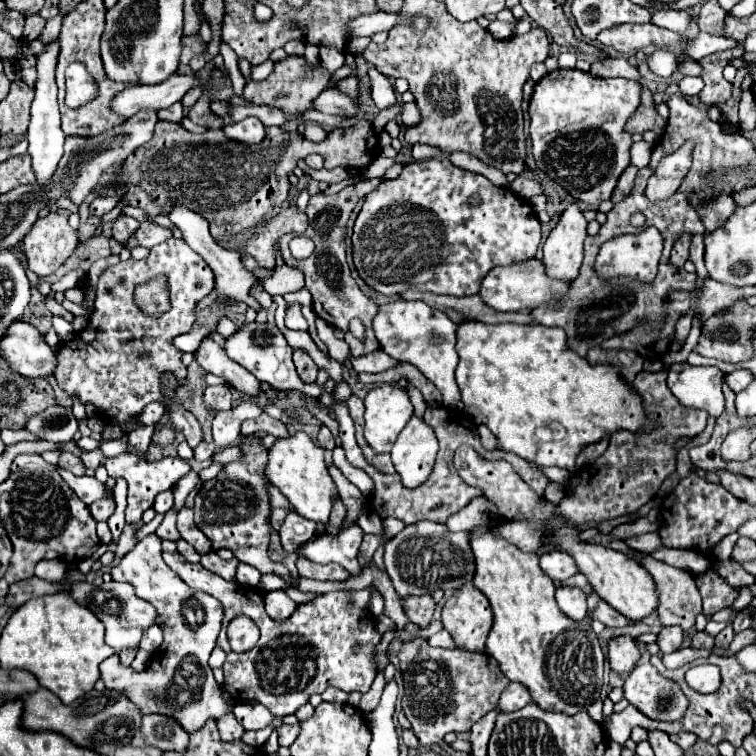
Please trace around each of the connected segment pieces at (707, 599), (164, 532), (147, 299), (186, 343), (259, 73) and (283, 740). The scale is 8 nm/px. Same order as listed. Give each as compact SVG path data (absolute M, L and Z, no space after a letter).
M712 568L706 574L694 576L694 580L698 582L706 616L712 616L722 608L732 606L732 602L738 598L738 592L730 584L720 580L720 576Z
M170 508L170 510L164 514L164 520L162 520L162 524L158 526L156 534L158 534L160 538L168 538L168 540L178 540L178 538L180 538L180 534L178 534L178 530L176 530L176 510L174 510L174 508Z
M154 278L154 280L138 286L138 290L134 292L134 298L136 298L138 306L152 316L158 316L170 308L166 282L162 282L162 278Z
M190 330L190 332L186 332L186 334L180 334L180 336L176 336L174 338L174 346L178 348L178 350L182 350L182 352L194 352L196 348L198 348L198 342L206 336L206 334L210 334L210 330Z
M266 60L264 64L252 68L252 80L266 80L272 74L272 70L274 70L274 62Z
M296 722L296 724L282 724L278 728L278 742L282 746L290 746L296 740L298 734L300 734L300 722Z

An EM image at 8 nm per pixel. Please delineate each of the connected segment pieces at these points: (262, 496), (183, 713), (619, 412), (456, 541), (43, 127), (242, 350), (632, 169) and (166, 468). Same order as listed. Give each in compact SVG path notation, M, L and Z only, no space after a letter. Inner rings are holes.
M242 438L238 446L242 448L246 458L226 464L214 480L204 482L198 490L194 506L194 514L198 514L198 518L194 518L196 526L208 536L214 550L228 548L240 562L256 566L262 574L274 572L282 578L290 578L290 572L282 564L274 564L266 554L270 542L270 532L266 526L266 518L270 516L270 504L264 488L266 448L260 446L258 438Z
M150 534L140 540L110 570L110 574L116 582L130 582L140 598L146 598L150 600L150 604L154 604L158 612L158 626L164 632L164 652L156 652L152 656L152 662L142 672L134 672L132 668L120 666L116 656L106 658L100 664L106 688L124 690L128 698L140 706L142 714L158 712L176 718L189 734L202 728L208 718L220 718L232 712L236 702L224 696L212 676L212 668L208 666L208 656L214 650L220 632L222 604L206 592L192 590L182 578L178 578L178 574L174 574L174 570L166 566L166 562L162 560L160 538L156 534ZM186 656L194 656L198 660L198 674L192 674L192 678L180 666ZM190 684L196 688L194 694L190 694Z
M478 320L460 322L456 330L456 352L460 356L456 366L456 382L462 392L464 412L474 424L486 424L498 438L498 448L514 452L524 460L544 466L574 468L578 452L604 434L616 428L650 430L650 422L642 414L640 398L622 382L618 370L612 366L590 366L584 358L570 352L566 334L560 328L546 328L542 324L484 324Z
M430 520L410 524L386 542L384 566L400 598L434 592L438 588L458 590L474 576L474 556L470 554L468 532L454 534L446 528L446 524L436 524Z
M58 40L48 44L46 50L38 56L38 80L36 80L36 98L32 102L32 110L30 110L30 126L28 126L28 152L32 156L32 168L36 172L36 178L38 178L38 184L48 184L50 182L50 176L54 174L56 166L58 166L58 160L62 158L62 152L64 152L64 138L66 134L62 132L60 128L60 112L58 112L58 90L56 90L56 80L54 80L54 66L56 66L56 58L58 58Z
M248 322L248 324L240 324L238 330L224 340L224 350L226 354L238 362L240 366L244 366L248 372L252 372L258 380L268 382L270 386L278 388L278 390L288 390L288 388L298 388L304 394L319 398L323 392L330 393L335 387L335 382L328 379L324 385L317 383L306 384L300 380L296 366L292 362L292 346L286 342L284 334L278 328L264 328L264 324Z
M630 164L630 166L622 172L622 176L618 178L618 184L616 184L614 192L612 192L612 198L610 198L614 204L620 202L620 200L632 190L632 186L634 186L634 178L636 178L636 172L638 172L638 168L636 168L634 164Z
M92 450L92 452L86 452L86 454L82 456L82 462L84 462L88 468L92 468L92 470L96 470L100 462L104 462L104 466L106 466L106 470L108 470L108 474L110 474L112 478L126 478L126 482L128 482L126 522L128 522L128 524L138 522L138 520L142 518L144 510L148 510L148 508L154 504L156 494L172 488L172 486L178 482L178 478L186 476L186 474L192 470L192 466L190 466L186 460L182 460L182 458L162 458L162 460L158 460L158 462L146 462L146 458L134 456L134 454L130 454L130 452L120 454L120 456L116 456L116 458L106 458L106 456L100 454L98 450Z

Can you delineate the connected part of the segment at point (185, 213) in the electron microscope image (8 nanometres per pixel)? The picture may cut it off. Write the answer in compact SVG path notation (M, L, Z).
M174 206L172 212L168 214L168 218L178 226L178 230L182 232L182 238L186 240L186 244L188 244L196 254L200 254L200 256L206 260L206 264L212 268L212 272L214 272L214 276L216 276L216 286L214 286L214 290L212 290L206 298L198 302L195 308L196 313L204 308L208 308L208 306L212 306L212 304L216 304L216 302L222 300L222 298L240 300L240 302L246 302L246 304L250 304L250 306L254 306L254 308L258 310L258 304L256 304L256 302L250 298L250 294L248 294L256 278L254 278L252 272L248 272L248 270L242 266L240 254L238 254L236 250L222 248L222 246L210 236L210 230L208 230L210 224L208 224L202 216L198 216L196 212L192 212L192 210L184 208L184 206Z

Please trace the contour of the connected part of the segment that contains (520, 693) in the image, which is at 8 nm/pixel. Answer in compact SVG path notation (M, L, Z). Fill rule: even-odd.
M510 682L508 688L506 688L506 690L502 692L502 696L500 696L498 708L500 708L502 712L514 712L514 710L526 706L530 700L532 700L532 696L530 696L530 692L526 690L526 686L522 686L522 684L518 684L518 682Z

